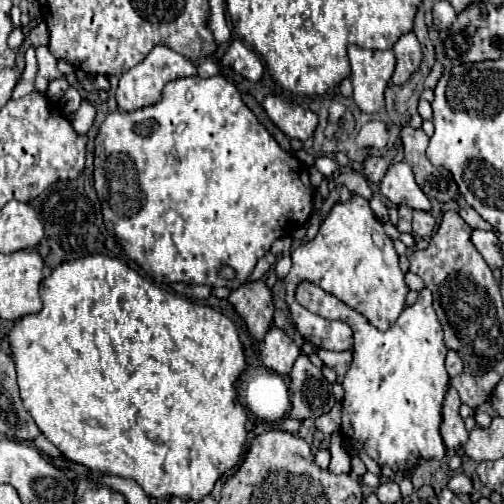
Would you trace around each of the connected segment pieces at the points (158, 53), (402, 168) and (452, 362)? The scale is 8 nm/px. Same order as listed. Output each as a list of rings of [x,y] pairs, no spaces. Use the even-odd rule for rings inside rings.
[[[156,46],[140,64],[130,68],[120,78],[118,88],[116,88],[116,102],[124,110],[138,110],[144,106],[152,106],[160,100],[160,92],[166,82],[184,78],[184,76],[196,76],[196,66],[190,60],[186,60],[184,56],[180,56],[178,52],[170,50],[168,46]]]
[[[396,162],[388,168],[380,182],[380,194],[394,206],[406,204],[414,210],[430,210],[430,200],[416,184],[412,168],[406,162]]]
[[[448,352],[446,354],[446,370],[448,370],[448,376],[450,378],[456,378],[460,372],[462,372],[462,360],[460,360],[460,356],[456,354],[456,352]]]

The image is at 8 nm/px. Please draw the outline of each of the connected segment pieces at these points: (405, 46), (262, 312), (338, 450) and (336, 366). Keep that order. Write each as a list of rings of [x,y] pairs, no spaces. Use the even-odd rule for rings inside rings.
[[[412,32],[404,34],[394,44],[394,54],[396,54],[398,62],[396,62],[396,70],[394,70],[390,84],[400,86],[414,74],[414,70],[420,66],[420,60],[422,60],[422,52],[420,52],[420,44],[418,44],[416,36]]]
[[[264,280],[248,282],[232,290],[228,296],[228,302],[244,318],[252,336],[262,340],[266,330],[272,326],[272,314],[274,314],[272,288]]]
[[[332,434],[332,444],[330,444],[330,466],[328,470],[334,474],[348,474],[350,472],[350,454],[342,448],[342,436],[340,434]]]
[[[318,350],[318,358],[332,368],[336,374],[344,374],[348,370],[348,364],[352,360],[352,352],[332,352],[332,350]]]

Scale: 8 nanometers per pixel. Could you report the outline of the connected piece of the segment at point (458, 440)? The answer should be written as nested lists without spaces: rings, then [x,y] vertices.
[[[450,384],[448,392],[444,396],[444,404],[442,404],[442,424],[440,424],[440,434],[444,438],[444,444],[450,450],[460,448],[468,440],[468,432],[464,428],[464,422],[462,422],[460,414],[458,414],[460,404],[462,402],[458,398],[456,388]]]

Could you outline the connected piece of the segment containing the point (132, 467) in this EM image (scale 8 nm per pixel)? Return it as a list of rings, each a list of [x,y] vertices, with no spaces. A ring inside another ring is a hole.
[[[100,254],[60,264],[48,278],[42,280],[40,294],[44,308],[38,314],[24,316],[14,324],[14,328],[10,330],[10,348],[12,358],[16,362],[20,398],[24,402],[24,408],[32,414],[36,426],[42,430],[42,434],[68,460],[88,466],[90,470],[106,472],[120,478],[132,478],[142,486],[142,490],[150,498],[164,500],[166,496],[182,496],[182,500],[204,500],[212,492],[212,486],[240,464],[248,438],[248,416],[244,412],[236,388],[238,376],[246,368],[246,358],[234,322],[224,314],[212,310],[210,306],[194,304],[188,298],[180,298],[168,290],[154,286],[154,282],[142,278],[136,270],[128,268],[128,264],[120,262],[118,258],[108,258]]]

